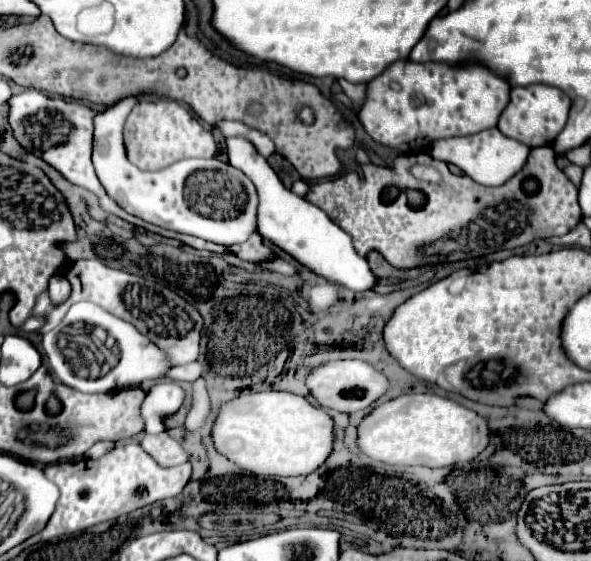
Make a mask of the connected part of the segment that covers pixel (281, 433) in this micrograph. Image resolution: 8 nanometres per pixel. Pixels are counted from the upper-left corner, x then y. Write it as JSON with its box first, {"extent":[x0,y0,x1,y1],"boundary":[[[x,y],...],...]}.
{"extent":[213,391,333,475],"boundary":[[[263,391],[241,395],[225,403],[213,427],[219,453],[255,475],[309,475],[319,469],[333,451],[333,419],[307,397],[287,391]]]}

